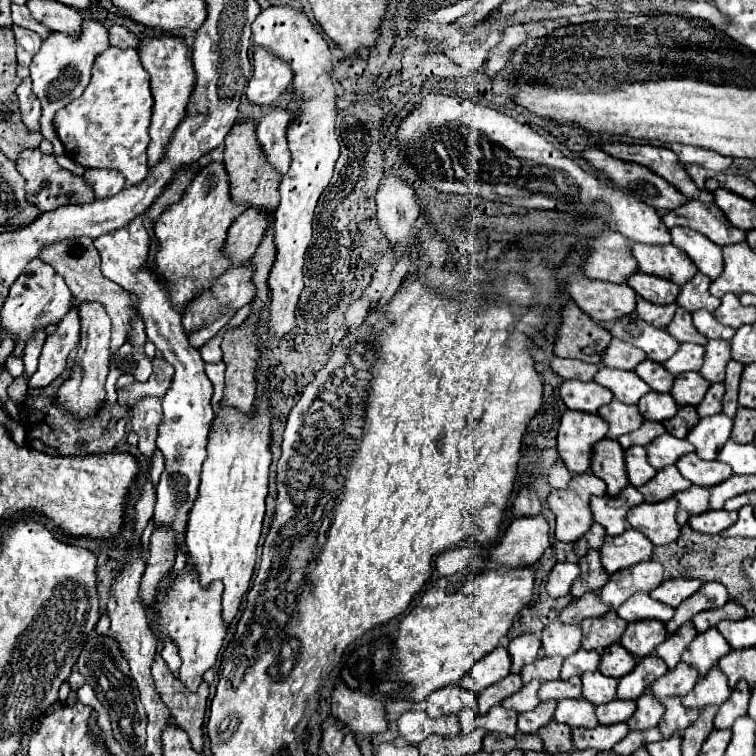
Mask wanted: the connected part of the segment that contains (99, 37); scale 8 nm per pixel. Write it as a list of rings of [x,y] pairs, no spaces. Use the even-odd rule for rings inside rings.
[[[83,19],[83,31],[79,31],[79,35],[75,39],[71,39],[69,35],[59,35],[57,31],[51,31],[51,35],[47,35],[47,39],[41,41],[41,49],[35,53],[33,61],[31,61],[31,79],[33,79],[33,93],[41,99],[41,107],[43,107],[43,115],[41,115],[41,135],[53,143],[54,155],[67,155],[61,141],[57,139],[57,135],[53,133],[53,125],[51,119],[55,115],[57,109],[69,105],[73,99],[77,99],[85,87],[89,85],[89,77],[91,77],[91,65],[93,59],[103,53],[109,47],[107,41],[107,29],[95,21],[95,19]]]

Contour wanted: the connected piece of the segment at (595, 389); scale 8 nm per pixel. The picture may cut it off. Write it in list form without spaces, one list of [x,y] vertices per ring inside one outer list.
[[[569,379],[561,385],[561,397],[569,409],[575,411],[585,411],[585,413],[597,413],[599,407],[611,403],[613,393],[607,387],[597,385],[595,381],[583,383]]]

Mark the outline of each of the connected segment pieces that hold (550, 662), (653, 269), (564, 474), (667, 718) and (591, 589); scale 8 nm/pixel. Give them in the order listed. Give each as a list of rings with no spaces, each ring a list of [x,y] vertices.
[[[539,657],[537,663],[529,663],[521,669],[521,679],[525,685],[533,679],[539,679],[541,683],[555,681],[559,679],[561,663],[563,663],[563,657]]]
[[[631,245],[631,255],[643,273],[669,279],[677,285],[687,283],[697,273],[697,267],[675,245]]]
[[[559,461],[559,463],[555,463],[555,465],[549,469],[549,477],[547,477],[547,479],[549,479],[551,489],[567,489],[571,477],[573,477],[573,475],[567,471],[565,463]]]
[[[671,697],[665,701],[665,715],[659,721],[659,731],[663,735],[663,739],[669,739],[675,731],[685,731],[691,723],[695,723],[695,719],[699,717],[697,711],[685,709],[681,703],[681,697]]]
[[[589,551],[585,557],[581,557],[579,569],[581,569],[581,575],[573,583],[571,595],[575,599],[579,599],[585,593],[597,593],[599,595],[599,591],[603,589],[603,585],[609,581],[607,571],[603,571],[603,565],[601,565],[599,551]]]

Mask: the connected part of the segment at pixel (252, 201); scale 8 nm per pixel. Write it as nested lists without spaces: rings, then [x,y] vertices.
[[[251,121],[245,123],[237,123],[233,127],[233,131],[229,133],[229,137],[225,139],[225,167],[229,173],[229,191],[231,191],[231,199],[235,199],[237,203],[245,203],[249,207],[257,207],[263,213],[267,213],[269,217],[275,215],[275,209],[279,205],[279,181],[281,175],[277,171],[273,171],[273,167],[269,167],[269,163],[263,159],[261,147],[257,143],[255,137],[255,125]]]

